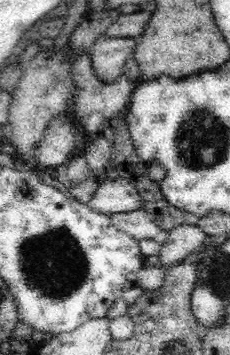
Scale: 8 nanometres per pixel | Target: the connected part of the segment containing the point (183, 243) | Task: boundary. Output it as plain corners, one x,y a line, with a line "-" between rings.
181,223
177,227
173,227
169,231
167,241
161,245
159,251
159,265
161,267
149,267
145,265
135,279
135,285
141,287
141,291
145,293
153,293
159,291
163,287
163,283
167,281
167,267
187,259
187,257
197,257
197,247
203,245
207,233
201,231
197,225
189,225
189,223

